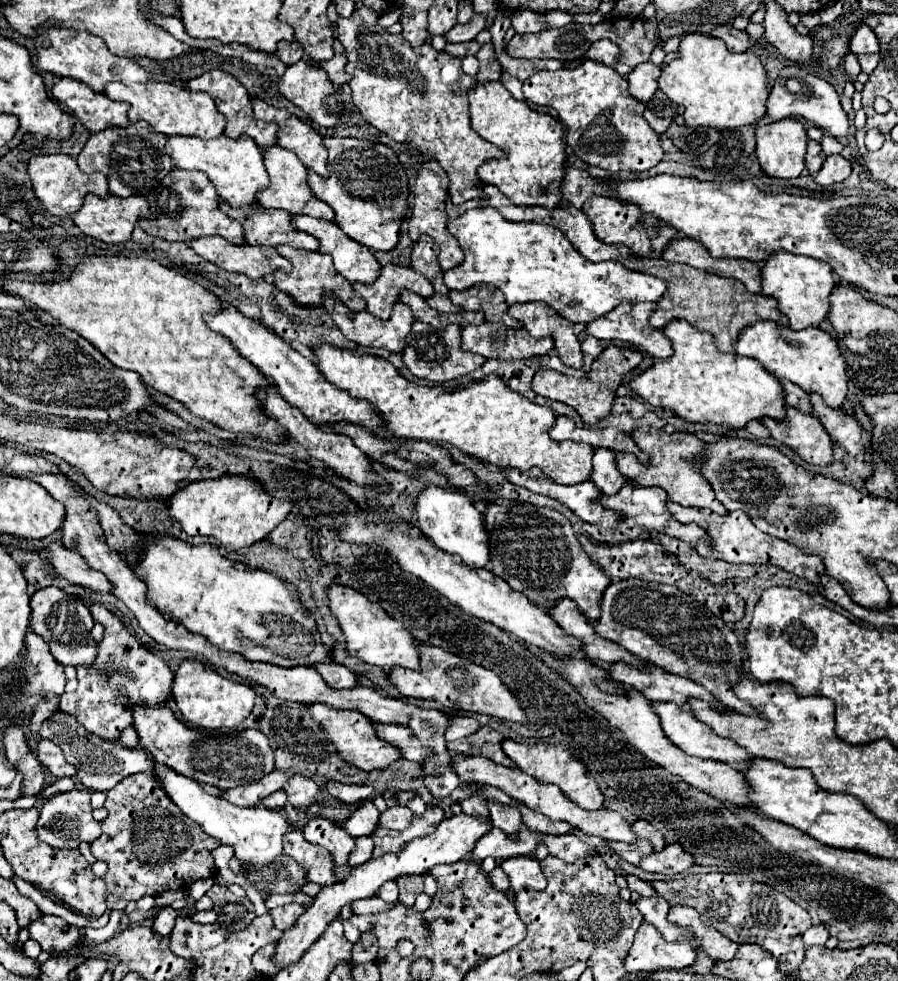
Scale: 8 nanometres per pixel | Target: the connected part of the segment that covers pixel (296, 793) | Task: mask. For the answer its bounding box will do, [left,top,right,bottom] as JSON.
[286,775,320,809]

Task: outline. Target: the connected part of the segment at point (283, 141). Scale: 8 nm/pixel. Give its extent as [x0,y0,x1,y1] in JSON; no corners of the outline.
[276,115,326,175]

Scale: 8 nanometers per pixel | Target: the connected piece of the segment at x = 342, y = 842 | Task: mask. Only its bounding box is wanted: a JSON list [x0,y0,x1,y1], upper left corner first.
[302,817,356,881]

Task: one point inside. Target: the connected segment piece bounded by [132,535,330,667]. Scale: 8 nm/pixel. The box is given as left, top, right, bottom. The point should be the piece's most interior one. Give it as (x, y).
(242, 610)

